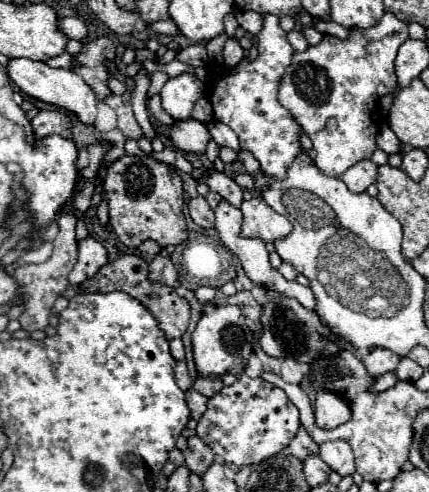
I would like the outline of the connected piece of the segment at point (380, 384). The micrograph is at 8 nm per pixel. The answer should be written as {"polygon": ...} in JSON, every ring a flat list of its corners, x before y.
{"polygon":[[385,373,385,375,381,375,381,377,377,377,377,379,375,379,373,391,385,391,385,389,393,387,397,381,399,381,399,379,397,379,397,375,395,375,395,373]]}

